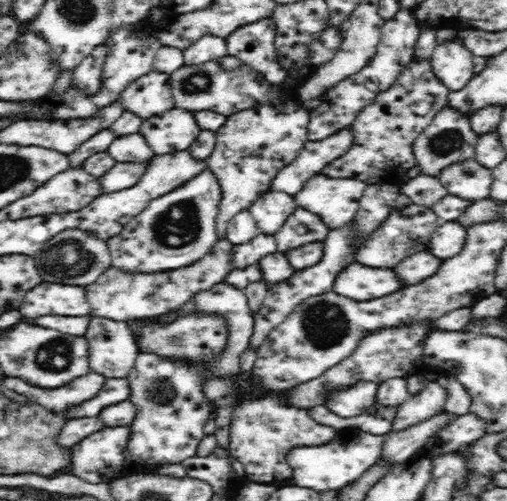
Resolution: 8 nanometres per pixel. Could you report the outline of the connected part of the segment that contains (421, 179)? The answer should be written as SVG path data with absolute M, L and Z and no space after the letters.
M419 174L403 182L399 187L401 194L409 197L411 202L427 207L432 207L438 200L448 195L443 183L431 175Z

